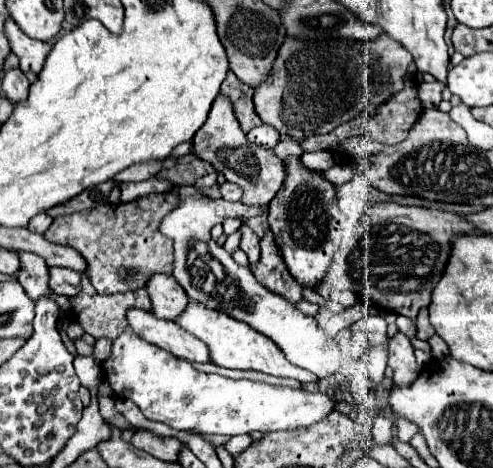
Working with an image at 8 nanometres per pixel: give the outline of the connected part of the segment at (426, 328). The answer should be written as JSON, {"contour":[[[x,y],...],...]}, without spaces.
{"contour":[[[423,308],[423,310],[419,310],[419,314],[417,314],[417,338],[429,340],[433,334],[435,334],[435,330],[433,330],[433,326],[429,324],[427,308]]]}

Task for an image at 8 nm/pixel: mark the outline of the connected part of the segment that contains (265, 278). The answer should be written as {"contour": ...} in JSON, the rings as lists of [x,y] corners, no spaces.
{"contour":[[[271,232],[261,240],[261,258],[253,266],[253,276],[267,290],[287,298],[291,304],[297,304],[303,298],[301,286],[291,278],[285,262],[281,260],[281,254],[271,238]]]}

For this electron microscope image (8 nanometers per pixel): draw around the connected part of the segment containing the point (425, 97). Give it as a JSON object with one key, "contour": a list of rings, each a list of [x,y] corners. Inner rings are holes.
{"contour":[[[421,82],[421,102],[425,108],[431,108],[431,106],[439,106],[441,102],[441,92],[445,90],[445,82]]]}

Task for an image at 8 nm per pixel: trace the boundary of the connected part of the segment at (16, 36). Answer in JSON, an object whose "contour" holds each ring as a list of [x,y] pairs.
{"contour":[[[11,18],[5,20],[5,36],[9,40],[11,50],[19,56],[23,72],[29,72],[29,70],[39,72],[43,68],[43,62],[51,50],[49,42],[29,38],[27,34],[21,32],[21,28]]]}

